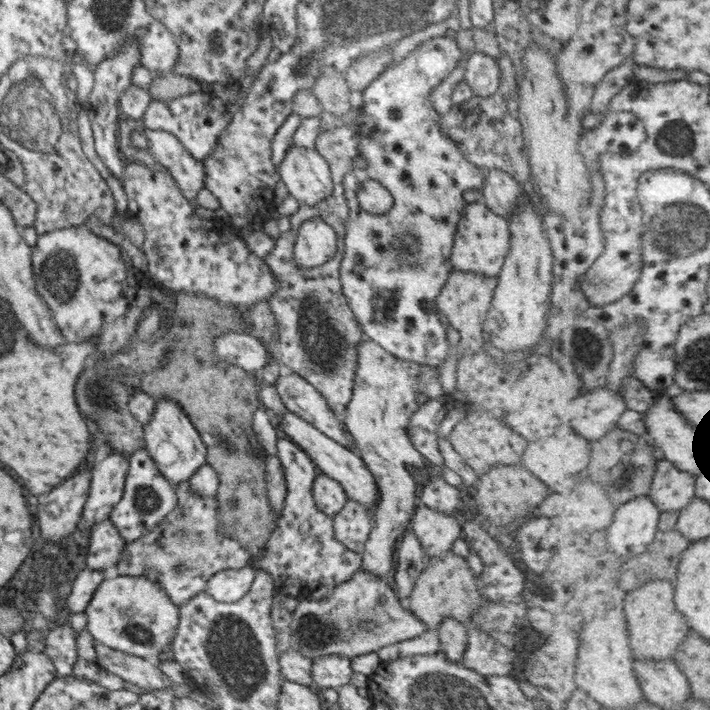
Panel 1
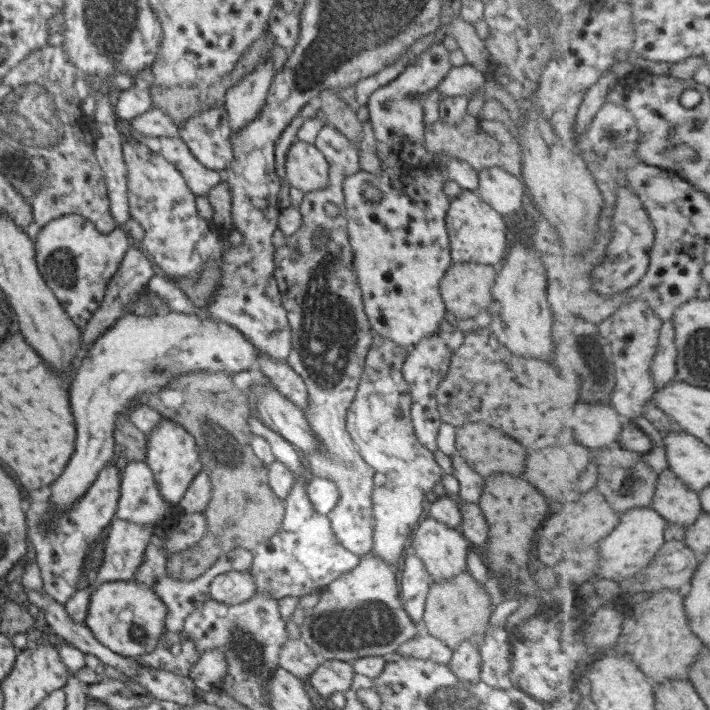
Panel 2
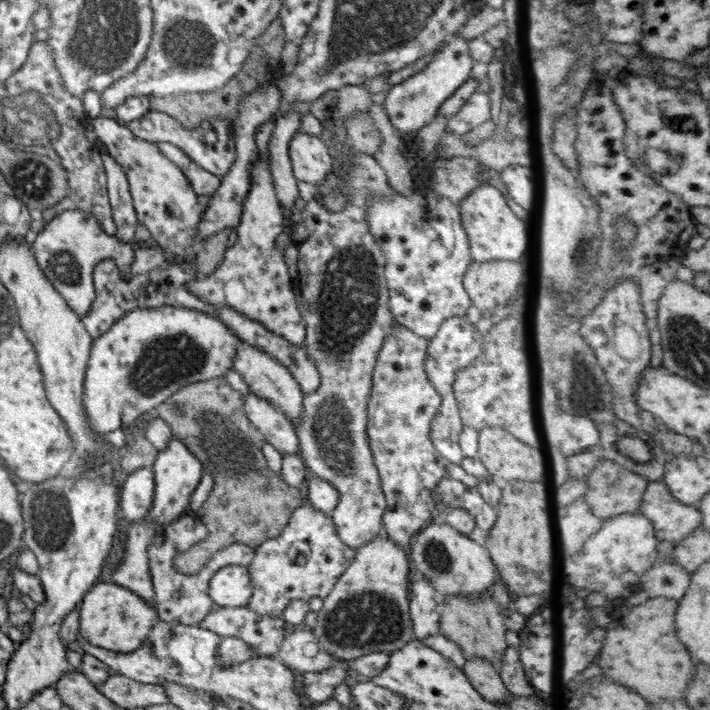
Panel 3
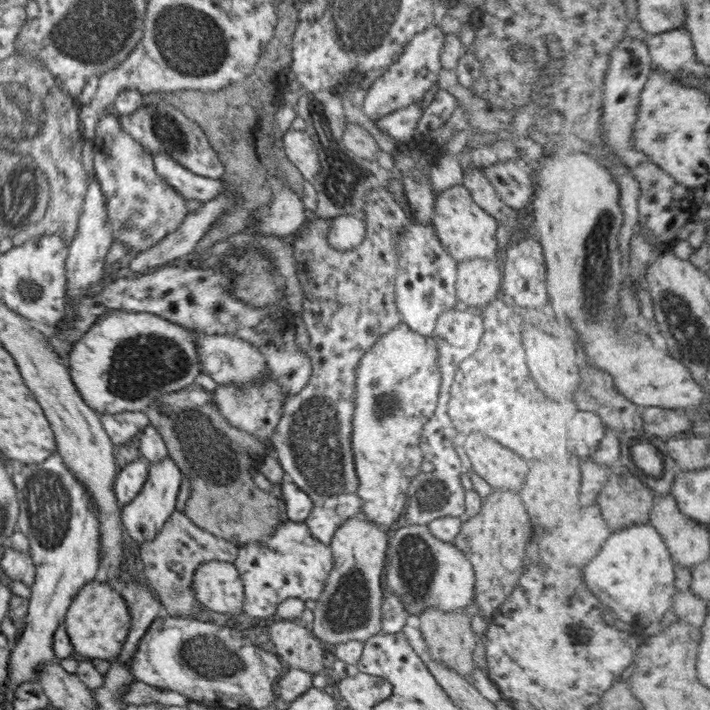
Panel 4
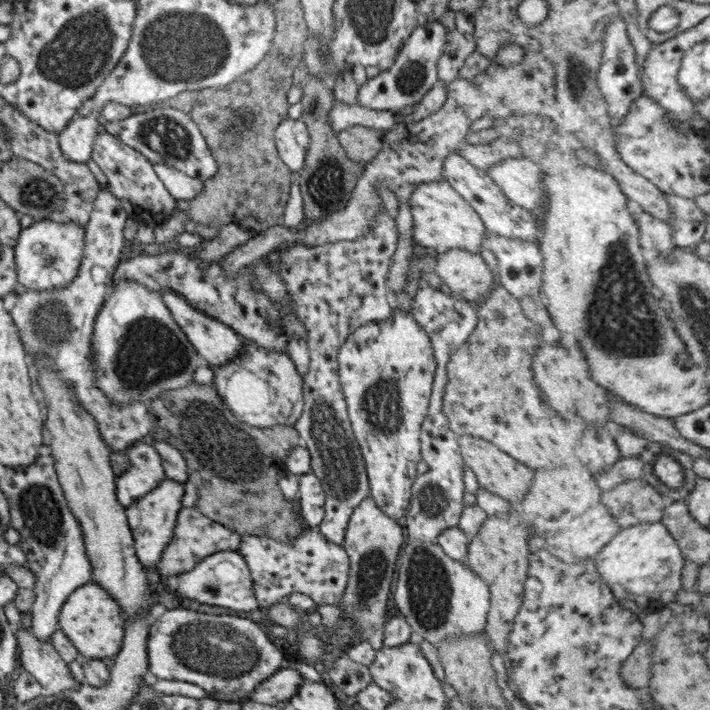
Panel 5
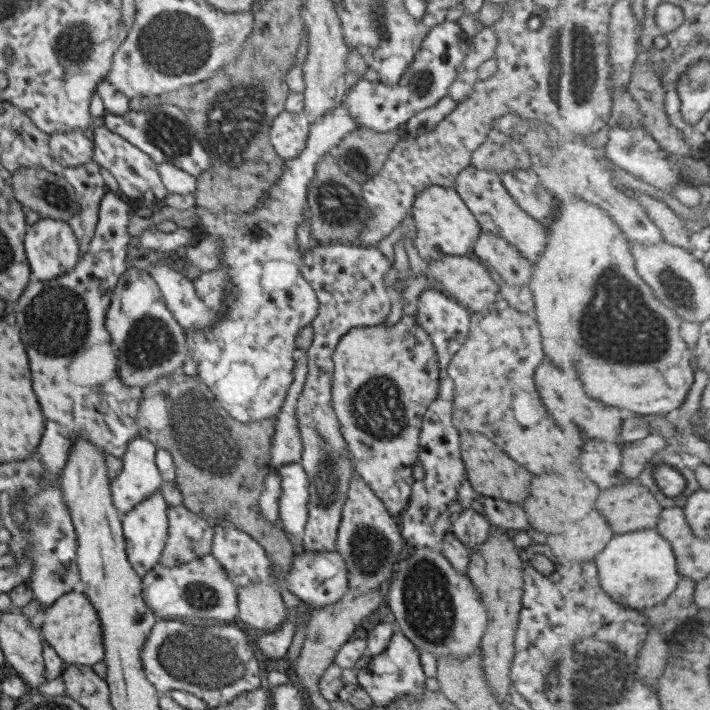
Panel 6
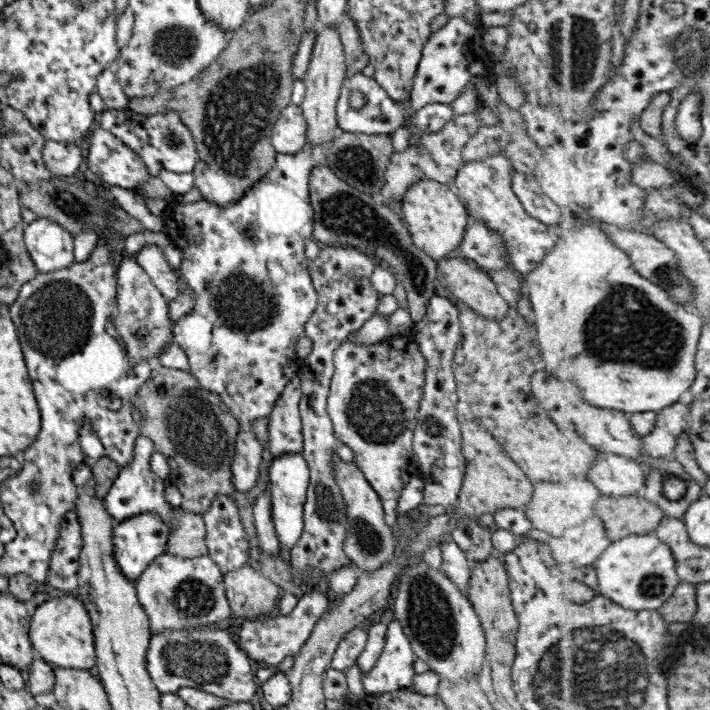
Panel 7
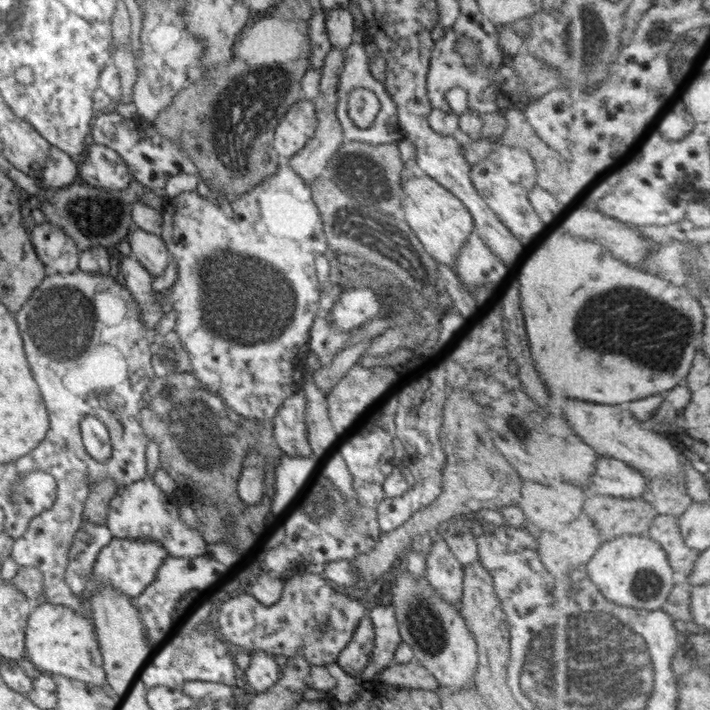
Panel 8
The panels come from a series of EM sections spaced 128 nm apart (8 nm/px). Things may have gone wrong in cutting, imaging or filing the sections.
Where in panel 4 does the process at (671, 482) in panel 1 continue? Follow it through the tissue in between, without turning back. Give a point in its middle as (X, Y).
(689, 543)

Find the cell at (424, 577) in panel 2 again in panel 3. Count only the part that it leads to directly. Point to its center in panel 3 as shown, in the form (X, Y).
(423, 612)

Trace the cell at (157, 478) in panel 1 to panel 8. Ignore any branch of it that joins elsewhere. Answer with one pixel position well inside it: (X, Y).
(140, 510)

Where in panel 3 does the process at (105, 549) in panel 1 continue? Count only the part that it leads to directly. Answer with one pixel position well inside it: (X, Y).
(132, 573)

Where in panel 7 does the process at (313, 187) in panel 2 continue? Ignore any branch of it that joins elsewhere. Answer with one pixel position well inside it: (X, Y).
(288, 137)

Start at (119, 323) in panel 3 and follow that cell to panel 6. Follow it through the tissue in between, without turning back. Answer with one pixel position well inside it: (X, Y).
(149, 343)

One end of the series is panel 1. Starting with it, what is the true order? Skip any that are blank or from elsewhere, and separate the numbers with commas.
1, 2, 3, 4, 5, 6, 7, 8

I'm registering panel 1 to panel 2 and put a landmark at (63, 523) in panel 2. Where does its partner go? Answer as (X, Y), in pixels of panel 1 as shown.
(60, 522)

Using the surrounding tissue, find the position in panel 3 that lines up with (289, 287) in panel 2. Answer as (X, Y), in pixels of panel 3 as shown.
(299, 286)

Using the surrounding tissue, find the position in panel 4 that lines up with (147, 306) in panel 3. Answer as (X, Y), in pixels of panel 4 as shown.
(123, 321)

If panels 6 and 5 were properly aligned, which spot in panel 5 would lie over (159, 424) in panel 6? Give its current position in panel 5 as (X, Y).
(162, 426)

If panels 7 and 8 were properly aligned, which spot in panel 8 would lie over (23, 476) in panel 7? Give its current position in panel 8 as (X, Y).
(31, 483)

